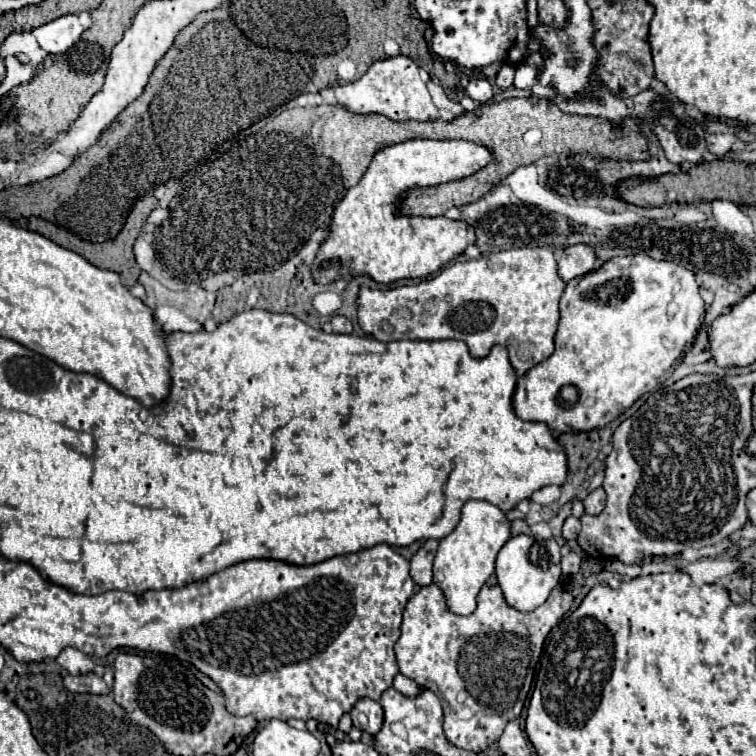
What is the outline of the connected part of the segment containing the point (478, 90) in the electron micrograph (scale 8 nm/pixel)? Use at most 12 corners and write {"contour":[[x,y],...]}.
{"contour":[[488,79],[470,81],[466,95],[476,103],[490,103],[494,99]]}

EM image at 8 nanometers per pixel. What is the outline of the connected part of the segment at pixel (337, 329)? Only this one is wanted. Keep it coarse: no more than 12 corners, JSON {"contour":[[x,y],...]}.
{"contour":[[334,315],[334,333],[352,333],[352,323],[342,315]]}

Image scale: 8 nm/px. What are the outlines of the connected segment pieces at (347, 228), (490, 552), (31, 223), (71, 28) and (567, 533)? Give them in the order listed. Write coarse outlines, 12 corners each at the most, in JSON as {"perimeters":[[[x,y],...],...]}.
{"perimeters":[[[484,145],[378,151],[332,215],[316,279],[438,273],[476,241],[444,215],[404,217],[414,187],[464,179]],[[468,501],[434,559],[452,613],[470,615],[512,521]],[[28,219],[28,229],[116,271],[128,289],[138,281],[132,245],[140,229],[124,227],[114,241],[86,243],[54,223]],[[78,15],[32,29],[46,53],[66,53],[82,35]],[[566,517],[562,537],[574,541],[580,533],[580,519]]]}

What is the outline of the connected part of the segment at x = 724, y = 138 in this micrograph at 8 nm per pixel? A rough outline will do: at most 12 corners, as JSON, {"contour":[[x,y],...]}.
{"contour":[[706,135],[708,149],[716,157],[724,157],[730,151],[736,137]]}

